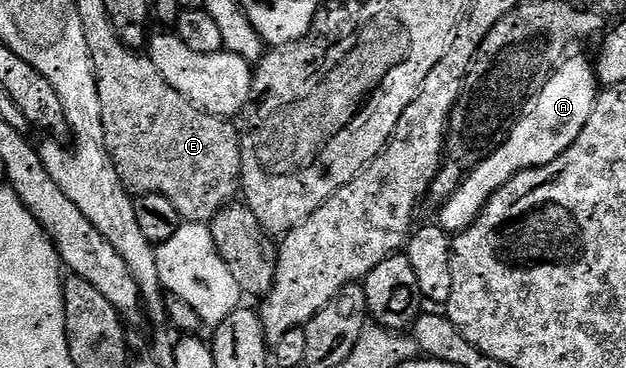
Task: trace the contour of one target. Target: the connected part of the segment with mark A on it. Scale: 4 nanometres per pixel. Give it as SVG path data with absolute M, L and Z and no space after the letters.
M572 57L560 62L552 70L552 77L542 87L542 91L532 102L530 108L509 131L502 144L487 159L477 165L464 182L454 191L452 198L445 205L439 206L438 224L449 235L461 233L476 222L477 217L486 207L486 203L514 175L527 169L537 169L546 163L554 163L586 127L590 111L598 96L598 82L593 62L584 57Z

